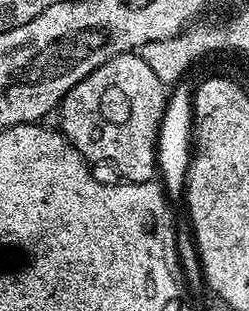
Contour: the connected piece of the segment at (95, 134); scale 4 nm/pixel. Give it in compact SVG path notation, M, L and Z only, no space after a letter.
M139 53L119 54L94 68L94 72L87 74L81 82L74 84L74 88L70 88L70 92L66 92L58 107L58 129L81 158L89 163L109 162L125 182L151 182L158 174L157 138L168 97L166 83L154 76L150 64L146 64Z

